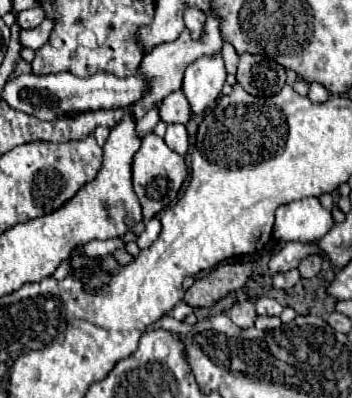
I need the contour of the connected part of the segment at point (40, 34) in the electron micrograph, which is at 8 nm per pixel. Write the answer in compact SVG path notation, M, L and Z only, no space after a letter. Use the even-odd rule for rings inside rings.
M46 17L46 19L38 25L38 27L28 29L28 31L22 31L20 41L22 41L22 45L24 45L24 47L30 47L30 49L40 49L40 47L48 41L48 37L50 37L52 29L54 29L54 19Z

